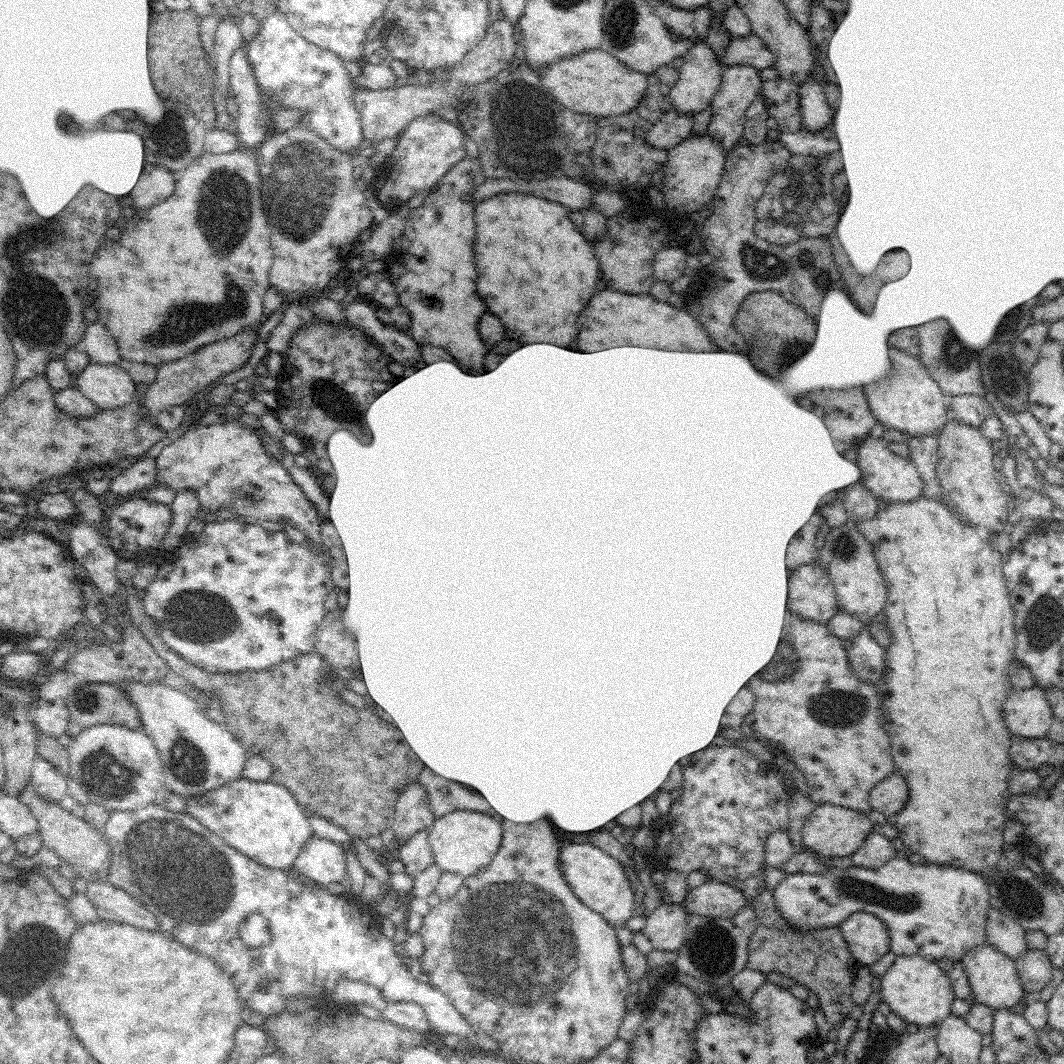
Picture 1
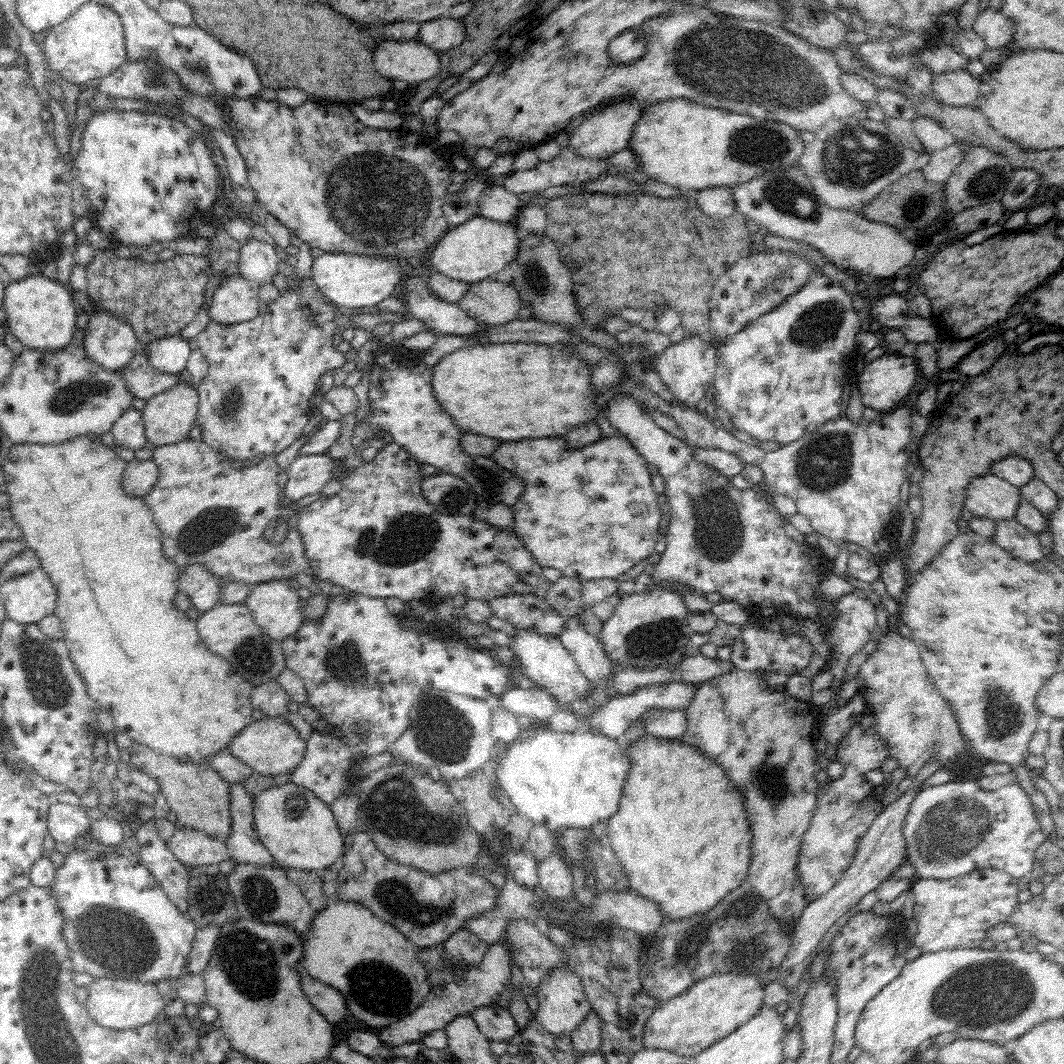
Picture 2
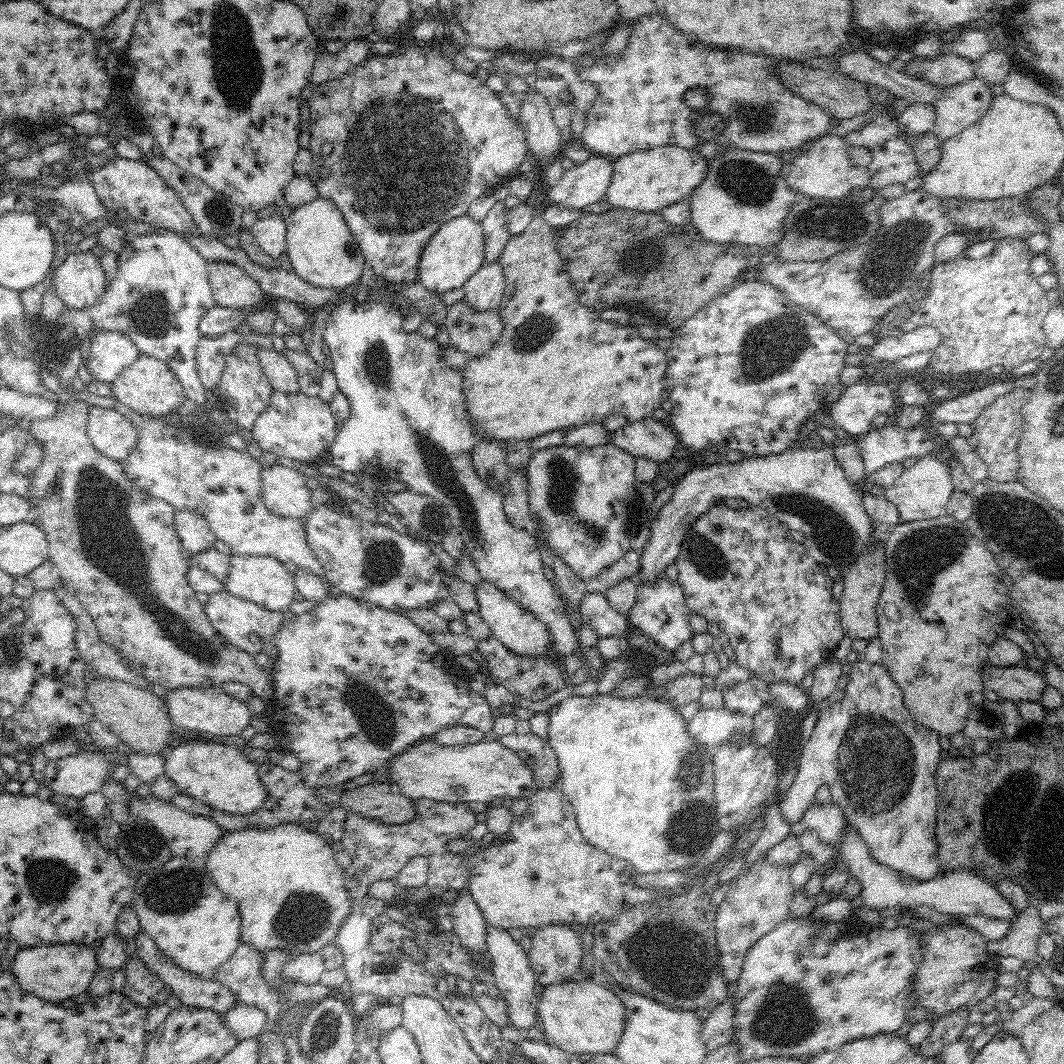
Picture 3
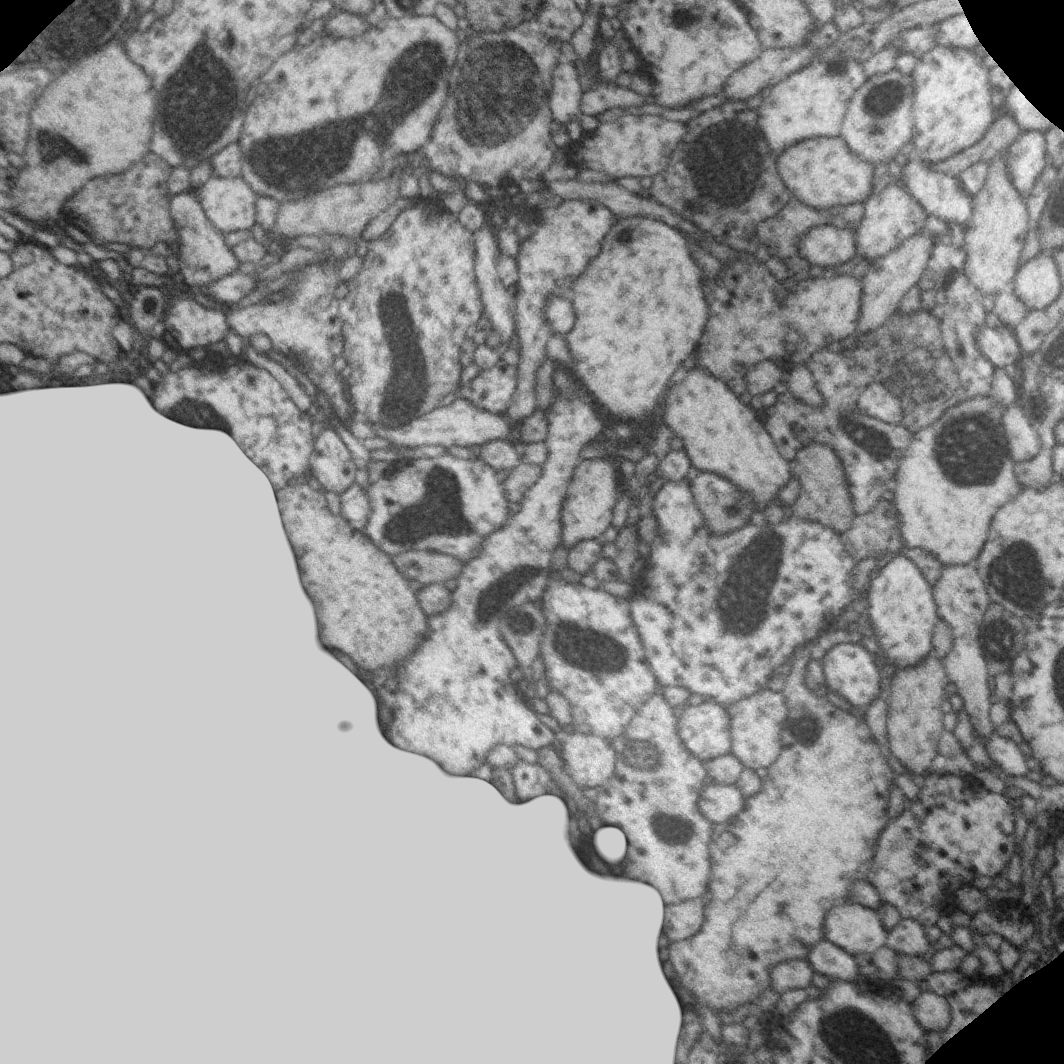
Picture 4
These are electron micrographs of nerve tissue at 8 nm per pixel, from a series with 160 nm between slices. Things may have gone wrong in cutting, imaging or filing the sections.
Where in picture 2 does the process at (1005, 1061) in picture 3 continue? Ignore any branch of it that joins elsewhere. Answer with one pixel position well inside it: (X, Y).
(1055, 1059)

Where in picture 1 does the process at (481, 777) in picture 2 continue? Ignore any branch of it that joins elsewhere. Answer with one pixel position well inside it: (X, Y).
(742, 261)

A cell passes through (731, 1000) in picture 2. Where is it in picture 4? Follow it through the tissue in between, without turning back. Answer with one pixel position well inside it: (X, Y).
(823, 171)

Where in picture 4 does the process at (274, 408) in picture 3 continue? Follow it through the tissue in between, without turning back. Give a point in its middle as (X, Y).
(536, 784)

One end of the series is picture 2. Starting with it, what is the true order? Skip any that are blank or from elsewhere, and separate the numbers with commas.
2, 1, 4, 3

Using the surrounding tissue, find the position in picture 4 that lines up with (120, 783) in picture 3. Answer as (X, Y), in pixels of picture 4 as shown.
(971, 701)

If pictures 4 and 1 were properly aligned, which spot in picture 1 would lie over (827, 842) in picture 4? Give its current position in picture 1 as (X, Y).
(968, 647)

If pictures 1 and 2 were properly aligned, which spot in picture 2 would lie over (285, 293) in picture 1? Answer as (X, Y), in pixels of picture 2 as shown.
(899, 652)

